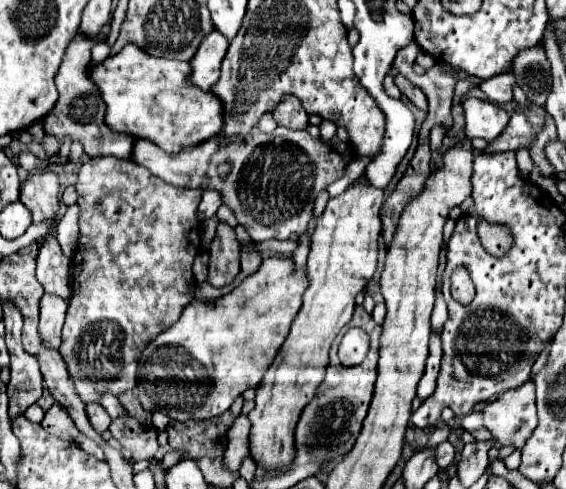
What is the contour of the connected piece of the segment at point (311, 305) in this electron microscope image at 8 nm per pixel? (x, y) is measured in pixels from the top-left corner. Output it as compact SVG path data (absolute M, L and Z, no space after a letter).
M356 181L342 195L332 197L328 201L326 211L316 221L316 229L312 233L312 245L308 255L308 279L310 285L304 293L304 305L296 315L296 321L290 327L290 333L274 357L274 363L266 371L262 387L256 389L256 407L248 413L250 419L250 453L256 463L262 467L288 467L290 459L294 459L294 423L298 423L298 415L306 401L314 397L316 387L322 383L326 367L328 367L328 351L332 339L338 331L350 321L354 313L354 299L358 291L366 287L376 271L378 261L378 239L382 231L380 223L380 207L384 203L384 191L376 189L368 183Z

